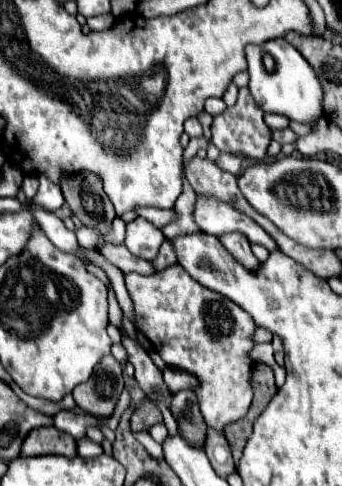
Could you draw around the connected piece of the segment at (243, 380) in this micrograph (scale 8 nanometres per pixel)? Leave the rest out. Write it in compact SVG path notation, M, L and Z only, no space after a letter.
M179 264L151 276L125 274L125 284L135 304L137 324L165 364L199 378L195 394L207 426L221 432L227 424L243 418L253 398L249 384L253 360L247 358L247 352L253 348L251 334L255 330L251 316L235 302L201 286Z

